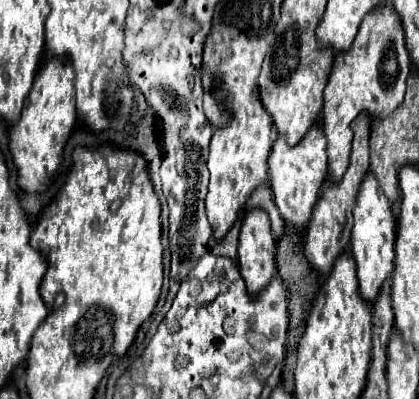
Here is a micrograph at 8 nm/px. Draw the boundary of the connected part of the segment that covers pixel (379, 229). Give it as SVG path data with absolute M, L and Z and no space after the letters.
M367 174L359 186L357 202L353 208L353 232L351 232L351 254L357 264L357 278L359 278L359 292L365 300L373 302L385 278L393 272L393 244L395 244L395 218L391 212L391 204L385 198L377 178Z

